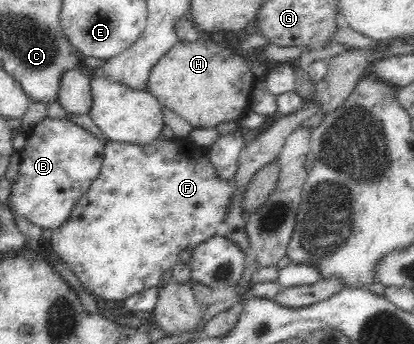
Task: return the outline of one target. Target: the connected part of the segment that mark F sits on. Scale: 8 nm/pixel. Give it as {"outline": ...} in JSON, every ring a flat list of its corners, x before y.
{"outline":[[186,134,172,140,159,135,148,145,106,142,98,177,82,194,62,227,53,230,51,242,56,259,68,264,84,289,100,299,124,300,158,287,165,272,179,263,180,252,216,236,218,227,232,210,232,199,238,190,236,178,222,179,207,152]]}

